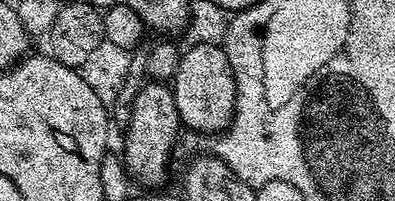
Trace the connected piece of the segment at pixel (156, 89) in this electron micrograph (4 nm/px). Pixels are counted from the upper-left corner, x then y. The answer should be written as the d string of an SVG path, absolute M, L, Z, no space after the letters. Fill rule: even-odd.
M145 82L135 94L129 116L129 129L125 132L125 169L134 181L141 184L161 184L169 172L169 155L177 140L177 131L183 125L175 106L173 89L165 82Z

